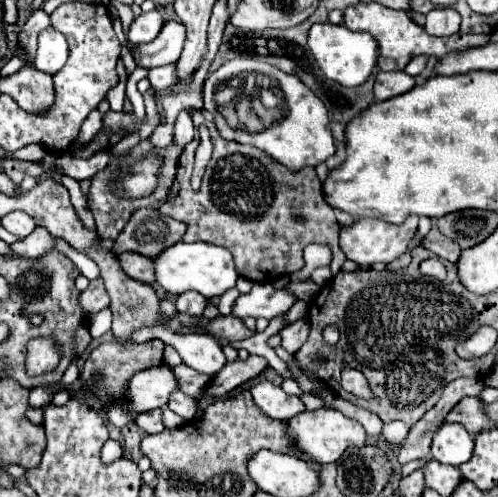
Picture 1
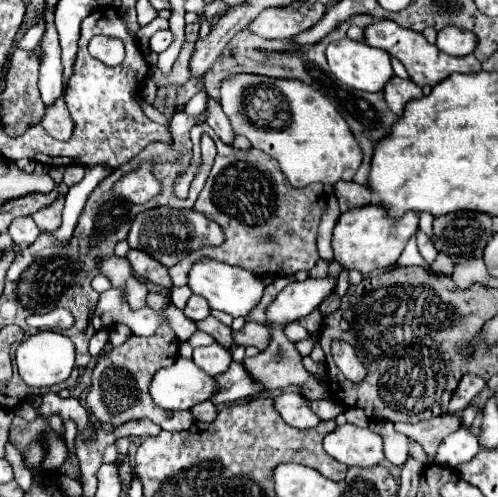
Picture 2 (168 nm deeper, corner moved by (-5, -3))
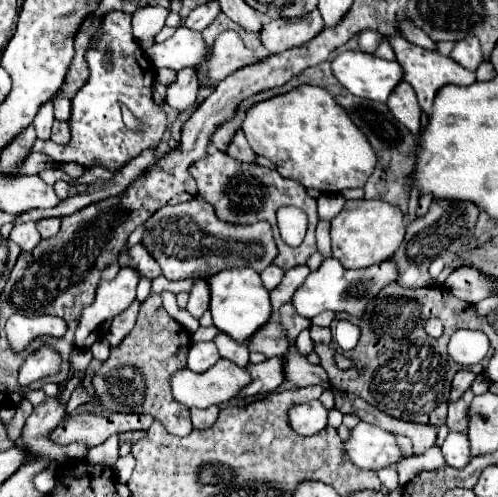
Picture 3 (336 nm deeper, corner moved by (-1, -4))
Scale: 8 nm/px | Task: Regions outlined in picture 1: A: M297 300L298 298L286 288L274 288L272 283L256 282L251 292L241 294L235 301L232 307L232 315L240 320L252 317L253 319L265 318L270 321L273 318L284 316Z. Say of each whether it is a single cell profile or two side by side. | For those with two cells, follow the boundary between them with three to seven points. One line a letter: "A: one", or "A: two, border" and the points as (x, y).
A: one

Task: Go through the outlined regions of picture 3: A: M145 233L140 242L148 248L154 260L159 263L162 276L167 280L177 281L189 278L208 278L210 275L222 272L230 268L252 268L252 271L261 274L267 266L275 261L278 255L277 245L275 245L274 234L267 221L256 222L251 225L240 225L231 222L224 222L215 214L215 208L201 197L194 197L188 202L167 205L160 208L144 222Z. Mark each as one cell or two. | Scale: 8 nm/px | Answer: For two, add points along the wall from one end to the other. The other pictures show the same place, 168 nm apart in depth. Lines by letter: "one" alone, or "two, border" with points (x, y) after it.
A: one

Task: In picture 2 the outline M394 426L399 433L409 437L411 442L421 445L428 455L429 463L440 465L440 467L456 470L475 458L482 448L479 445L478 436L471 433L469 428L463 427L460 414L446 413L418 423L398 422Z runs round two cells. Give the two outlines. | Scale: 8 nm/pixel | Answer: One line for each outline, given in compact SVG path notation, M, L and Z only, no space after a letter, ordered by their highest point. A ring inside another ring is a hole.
M460 414L439 415L431 419L418 423L394 424L395 430L410 438L411 442L416 442L425 450L429 463L434 462L435 454L439 444L447 435L463 428Z
M463 427L443 439L437 448L433 463L440 467L456 470L475 458L481 448L478 436L471 433L469 428Z

